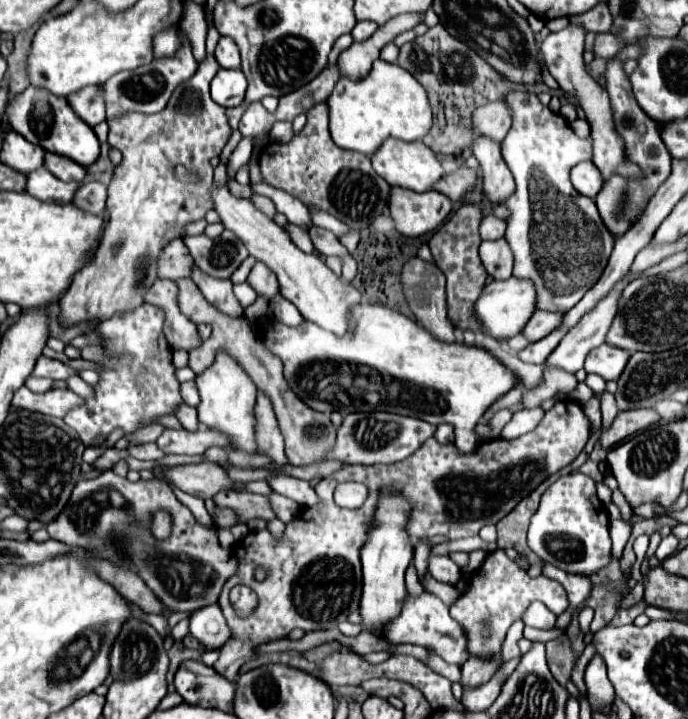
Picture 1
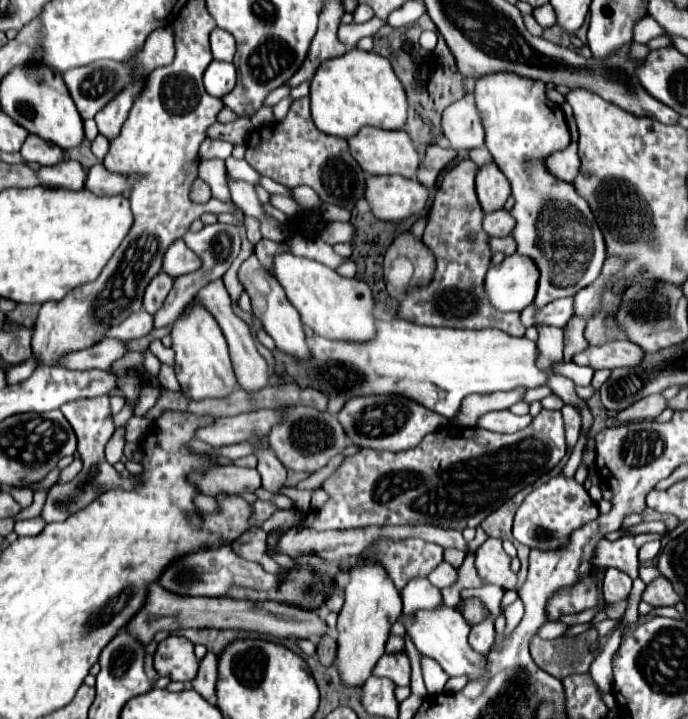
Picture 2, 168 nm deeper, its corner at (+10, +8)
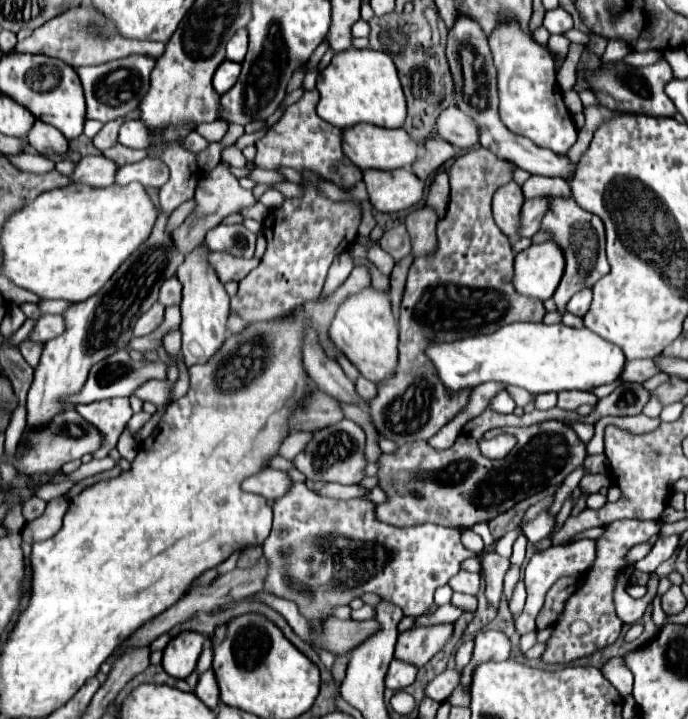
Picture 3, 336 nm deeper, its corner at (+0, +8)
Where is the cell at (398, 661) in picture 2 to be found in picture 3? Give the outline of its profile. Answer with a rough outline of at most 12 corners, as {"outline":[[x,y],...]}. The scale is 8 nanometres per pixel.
{"outline":[[451,624],[405,630],[395,658],[423,668],[443,648]]}

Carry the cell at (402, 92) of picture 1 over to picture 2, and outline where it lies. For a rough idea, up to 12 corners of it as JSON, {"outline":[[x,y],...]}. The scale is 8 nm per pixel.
{"outline":[[353,48],[311,80],[333,136],[401,130],[405,90],[387,58]]}

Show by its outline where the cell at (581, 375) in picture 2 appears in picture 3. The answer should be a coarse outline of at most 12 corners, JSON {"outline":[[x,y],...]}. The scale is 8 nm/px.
{"outline":[[515,322],[429,342],[449,396],[531,394],[615,382],[619,346],[587,328]]}

